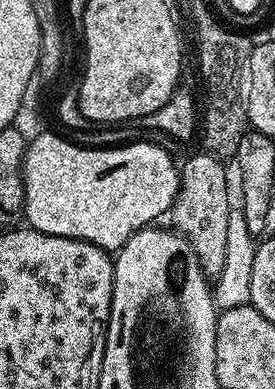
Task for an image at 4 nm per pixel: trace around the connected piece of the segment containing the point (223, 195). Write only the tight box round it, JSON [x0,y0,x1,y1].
[169,151,233,279]

